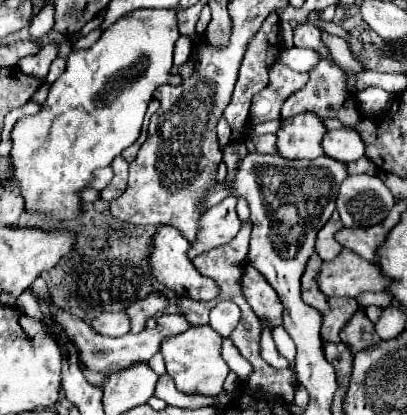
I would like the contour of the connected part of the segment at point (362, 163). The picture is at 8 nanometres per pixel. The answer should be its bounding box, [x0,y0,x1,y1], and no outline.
[346,158,376,174]

